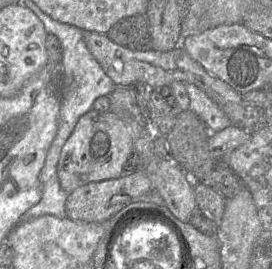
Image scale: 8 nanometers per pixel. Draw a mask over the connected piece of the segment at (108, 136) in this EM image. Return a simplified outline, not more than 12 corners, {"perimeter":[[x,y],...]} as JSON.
{"perimeter":[[91,109],[58,161],[69,194],[119,178],[132,153],[123,120]]}

